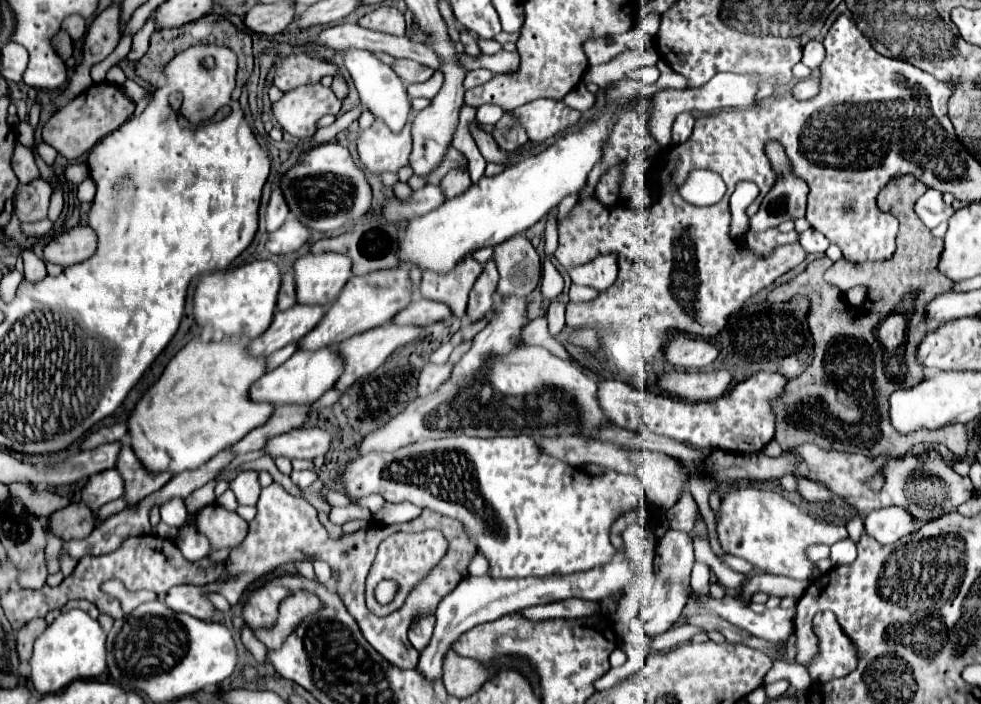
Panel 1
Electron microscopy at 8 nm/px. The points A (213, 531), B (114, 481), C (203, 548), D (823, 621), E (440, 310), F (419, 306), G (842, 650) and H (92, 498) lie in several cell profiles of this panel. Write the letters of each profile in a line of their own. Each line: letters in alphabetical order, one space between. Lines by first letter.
A
B H
C
D G
E F

